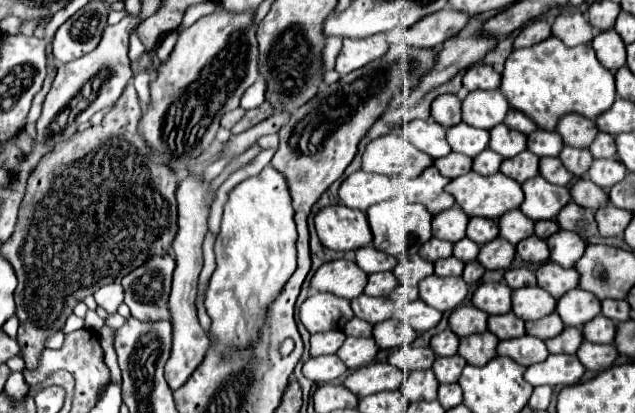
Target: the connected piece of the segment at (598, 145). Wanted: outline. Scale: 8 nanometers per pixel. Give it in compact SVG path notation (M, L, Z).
M599 132L593 140L593 144L589 146L593 158L613 158L617 148L615 148L615 136Z

